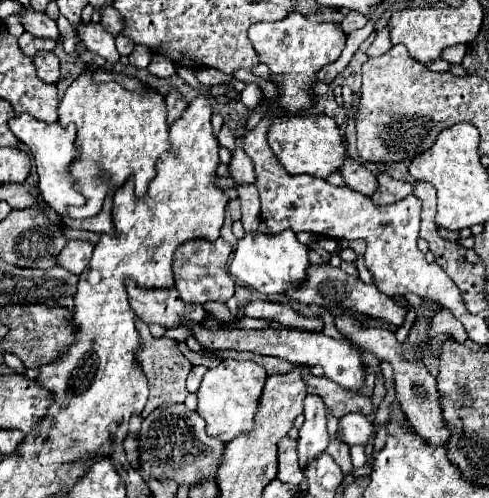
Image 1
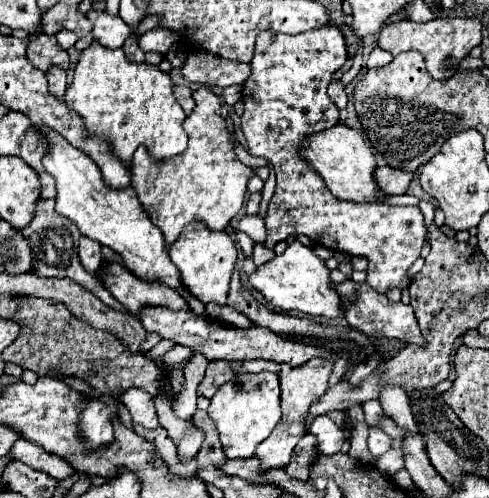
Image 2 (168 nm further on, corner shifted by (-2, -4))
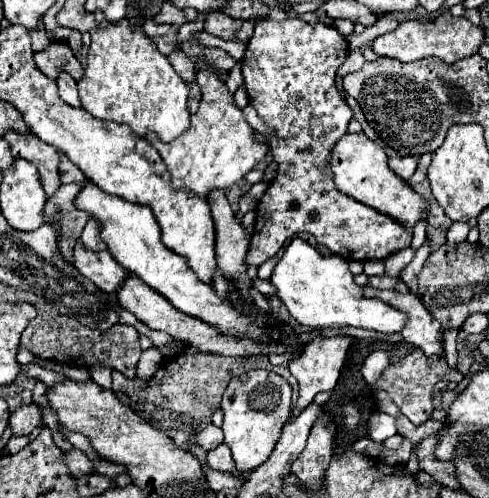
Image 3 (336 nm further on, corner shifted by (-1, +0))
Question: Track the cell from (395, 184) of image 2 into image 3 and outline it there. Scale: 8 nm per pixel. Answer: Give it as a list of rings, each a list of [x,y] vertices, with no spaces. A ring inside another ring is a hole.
[[[415,155],[393,157],[393,159],[389,159],[389,167],[391,167],[397,175],[401,175],[401,179],[407,181],[407,179],[415,173],[415,169],[417,169],[417,157],[415,157]]]

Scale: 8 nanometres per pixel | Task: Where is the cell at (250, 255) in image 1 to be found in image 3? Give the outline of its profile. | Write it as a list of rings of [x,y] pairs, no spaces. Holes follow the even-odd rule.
[[[293,239],[291,245],[285,249],[285,255],[273,271],[271,283],[277,287],[277,295],[287,305],[289,313],[307,327],[323,329],[351,325],[371,329],[383,335],[393,335],[399,333],[407,323],[405,313],[393,309],[379,299],[369,299],[363,295],[363,287],[353,281],[349,265],[343,257],[321,257],[317,249],[301,239]]]

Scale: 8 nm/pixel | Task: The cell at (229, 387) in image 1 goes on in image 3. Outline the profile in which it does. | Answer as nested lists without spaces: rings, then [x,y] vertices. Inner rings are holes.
[[[253,369],[247,371],[241,377],[231,379],[221,409],[225,413],[223,419],[223,433],[225,443],[229,445],[233,459],[237,463],[239,473],[255,471],[259,465],[263,465],[277,445],[283,425],[289,421],[291,415],[291,385],[277,373],[265,371],[265,369]]]

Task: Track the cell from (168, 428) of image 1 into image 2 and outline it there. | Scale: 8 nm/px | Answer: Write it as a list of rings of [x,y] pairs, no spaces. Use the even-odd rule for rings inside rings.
[[[198,427],[188,429],[188,431],[182,435],[180,443],[176,445],[180,463],[184,463],[184,465],[186,465],[186,463],[190,463],[190,461],[198,455],[202,441],[204,441],[204,431],[202,431],[202,429],[198,429]]]

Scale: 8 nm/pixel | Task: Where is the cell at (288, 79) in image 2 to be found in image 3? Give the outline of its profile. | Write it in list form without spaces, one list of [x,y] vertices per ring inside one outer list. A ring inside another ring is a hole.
[[[283,19],[283,21],[259,21],[255,33],[247,43],[243,57],[243,83],[251,105],[257,109],[259,117],[275,129],[273,137],[267,137],[267,145],[277,163],[277,175],[267,187],[265,195],[257,203],[255,231],[249,241],[247,265],[259,267],[267,259],[275,257],[283,243],[301,231],[311,233],[323,247],[347,261],[371,261],[385,259],[411,245],[411,233],[395,219],[351,199],[349,195],[337,191],[333,183],[333,171],[329,167],[331,151],[335,143],[347,133],[353,111],[347,101],[339,95],[335,87],[335,73],[339,65],[347,59],[347,39],[335,31],[333,25],[307,23],[303,19]]]

